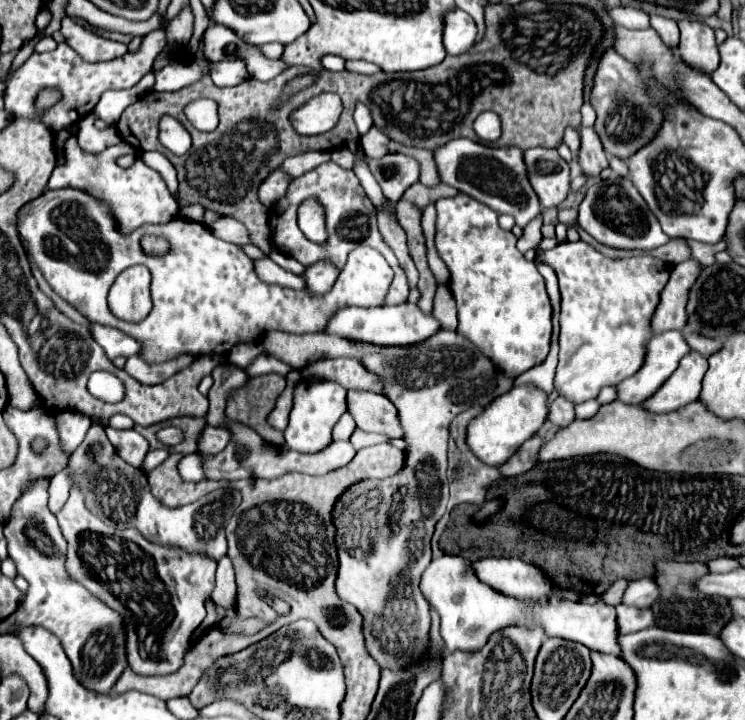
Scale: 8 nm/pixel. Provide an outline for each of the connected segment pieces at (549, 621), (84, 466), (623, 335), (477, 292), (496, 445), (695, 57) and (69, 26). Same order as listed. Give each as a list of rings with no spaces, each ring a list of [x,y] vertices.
[[[462,557],[434,559],[422,575],[420,589],[426,601],[434,605],[434,609],[440,613],[440,635],[446,643],[446,651],[450,653],[458,649],[480,649],[484,641],[488,641],[492,631],[502,629],[504,625],[514,625],[516,621],[528,621],[528,625],[544,625],[548,637],[560,637],[582,643],[592,651],[620,655],[616,609],[606,605],[604,601],[588,605],[582,601],[556,601],[554,595],[548,603],[516,601],[512,597],[494,593],[494,589],[478,581],[478,577],[470,571],[470,561]]]
[[[92,425],[86,433],[86,439],[80,443],[80,447],[72,453],[68,467],[58,473],[48,487],[48,509],[56,515],[62,505],[68,499],[72,483],[78,483],[86,497],[88,509],[100,517],[106,525],[116,527],[116,529],[126,529],[126,527],[136,527],[148,541],[158,541],[160,545],[180,545],[182,549],[200,549],[214,557],[218,561],[218,571],[216,571],[216,587],[212,591],[212,599],[218,605],[224,607],[234,607],[236,603],[236,577],[234,577],[234,567],[230,557],[224,557],[228,551],[226,545],[226,535],[224,527],[230,521],[232,513],[236,507],[242,503],[242,495],[236,489],[216,489],[198,501],[184,505],[184,507],[166,507],[162,505],[152,493],[150,485],[146,479],[146,473],[142,469],[136,469],[122,461],[112,447],[112,443],[106,439],[104,427]]]
[[[584,241],[558,243],[554,249],[544,251],[538,257],[538,261],[554,269],[562,293],[560,361],[556,367],[554,385],[560,391],[560,395],[564,395],[574,403],[596,399],[604,385],[618,385],[620,381],[634,375],[644,365],[646,345],[652,335],[650,321],[660,303],[660,293],[670,279],[672,265],[652,255],[608,259]]]
[[[458,193],[456,197],[438,199],[436,209],[436,247],[450,269],[450,289],[458,303],[458,331],[510,377],[518,377],[520,373],[540,365],[550,349],[552,307],[538,267],[534,261],[526,261],[526,257],[516,249],[516,235],[498,225],[498,213],[470,195]]]
[[[532,383],[516,385],[508,393],[496,397],[484,409],[484,413],[480,413],[476,421],[468,425],[468,447],[472,449],[472,453],[476,453],[476,457],[488,461],[488,465],[496,467],[504,465],[508,457],[512,457],[524,441],[536,435],[546,417],[548,417],[548,395]]]
[[[680,19],[680,45],[678,55],[692,67],[700,67],[704,73],[712,73],[718,63],[718,47],[714,41],[714,29],[700,19]]]
[[[64,17],[60,23],[60,31],[66,37],[66,43],[80,53],[84,61],[98,63],[98,61],[110,61],[122,57],[126,53],[124,43],[114,43],[110,39],[96,37],[92,31],[82,29],[72,17]]]

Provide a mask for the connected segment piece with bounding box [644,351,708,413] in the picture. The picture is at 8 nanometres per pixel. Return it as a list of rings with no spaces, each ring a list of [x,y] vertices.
[[[690,351],[688,357],[684,357],[672,373],[672,377],[652,395],[648,401],[644,401],[646,409],[654,413],[668,413],[676,411],[700,397],[702,389],[702,377],[708,371],[708,361],[698,351]]]

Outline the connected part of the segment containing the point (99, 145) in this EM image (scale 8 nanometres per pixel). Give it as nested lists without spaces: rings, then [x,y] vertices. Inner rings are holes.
[[[90,113],[86,115],[84,119],[80,119],[78,127],[78,145],[82,151],[86,153],[102,153],[104,149],[120,143],[120,135],[116,129],[108,127],[108,129],[96,129],[94,127],[94,121],[96,121],[96,115]]]

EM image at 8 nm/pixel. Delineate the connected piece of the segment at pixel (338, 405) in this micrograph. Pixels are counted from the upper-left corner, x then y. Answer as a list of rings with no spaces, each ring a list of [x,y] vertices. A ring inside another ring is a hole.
[[[300,381],[294,389],[294,409],[288,429],[284,431],[286,445],[300,453],[318,453],[332,443],[332,429],[346,413],[346,393],[332,381]]]

